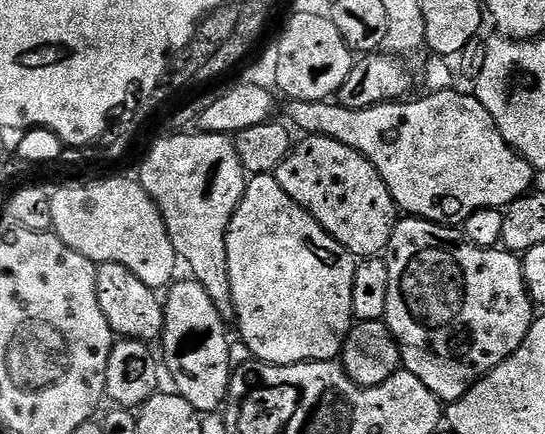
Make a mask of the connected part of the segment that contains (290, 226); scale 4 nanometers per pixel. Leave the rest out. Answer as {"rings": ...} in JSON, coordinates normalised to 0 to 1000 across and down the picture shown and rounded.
{"rings":[[[466,401],[451,417],[450,440],[442,454],[442,468],[431,479],[424,498],[420,532],[413,546],[417,553],[417,618],[424,645],[424,673],[428,698],[435,721],[431,749],[442,758],[442,779],[450,786],[453,804],[464,813],[462,823],[473,834],[488,834],[499,843],[532,843],[550,834],[609,834],[626,813],[633,797],[633,776],[651,749],[648,712],[644,710],[644,673],[651,654],[651,627],[655,624],[657,597],[629,562],[622,562],[589,518],[563,491],[519,433],[510,424],[501,401]]]}

